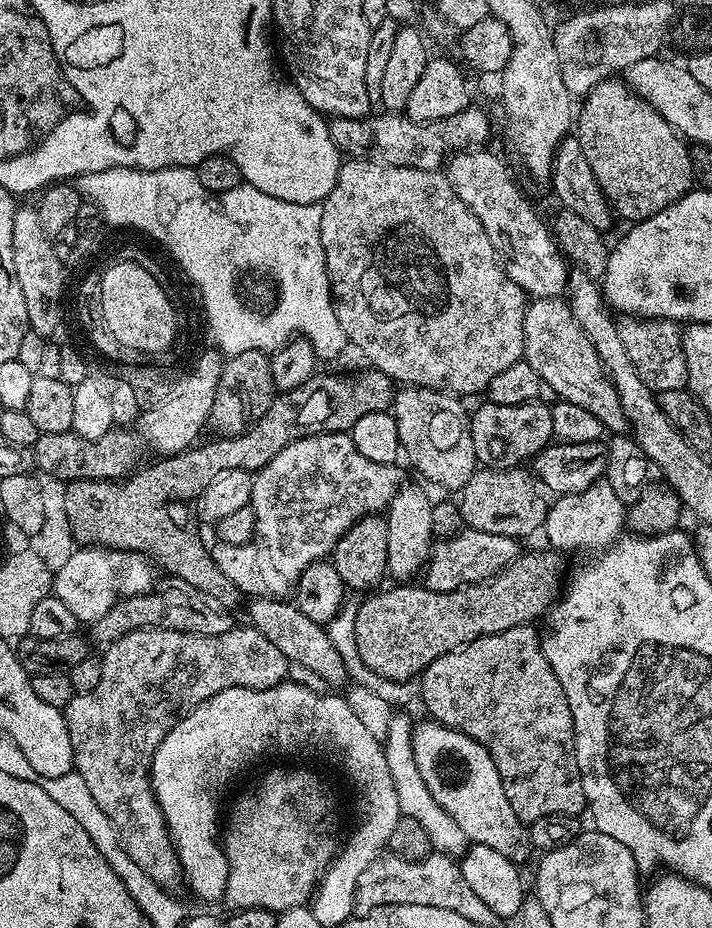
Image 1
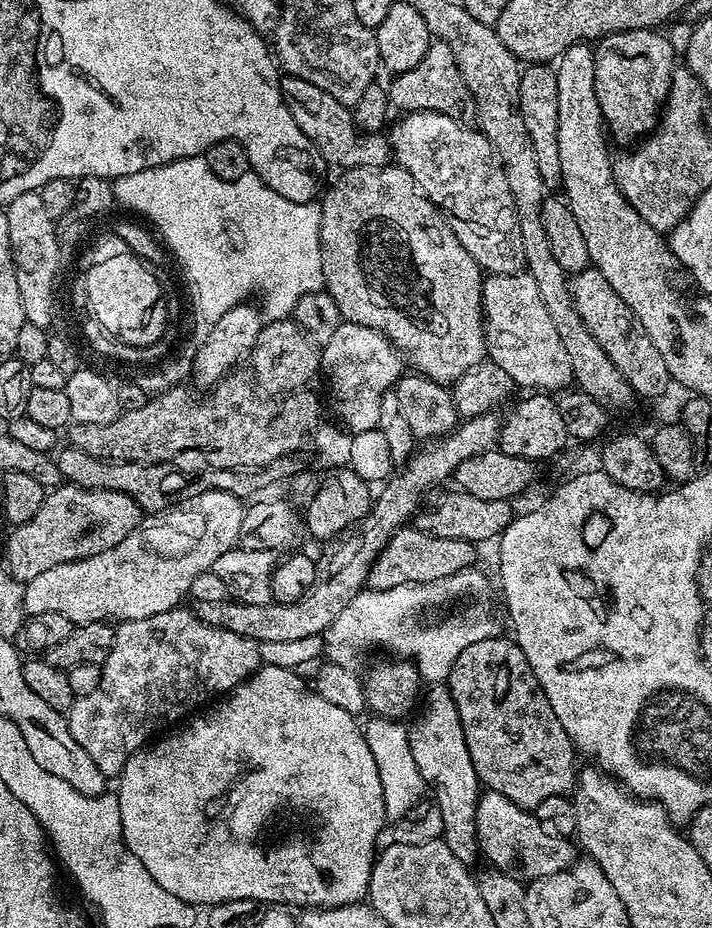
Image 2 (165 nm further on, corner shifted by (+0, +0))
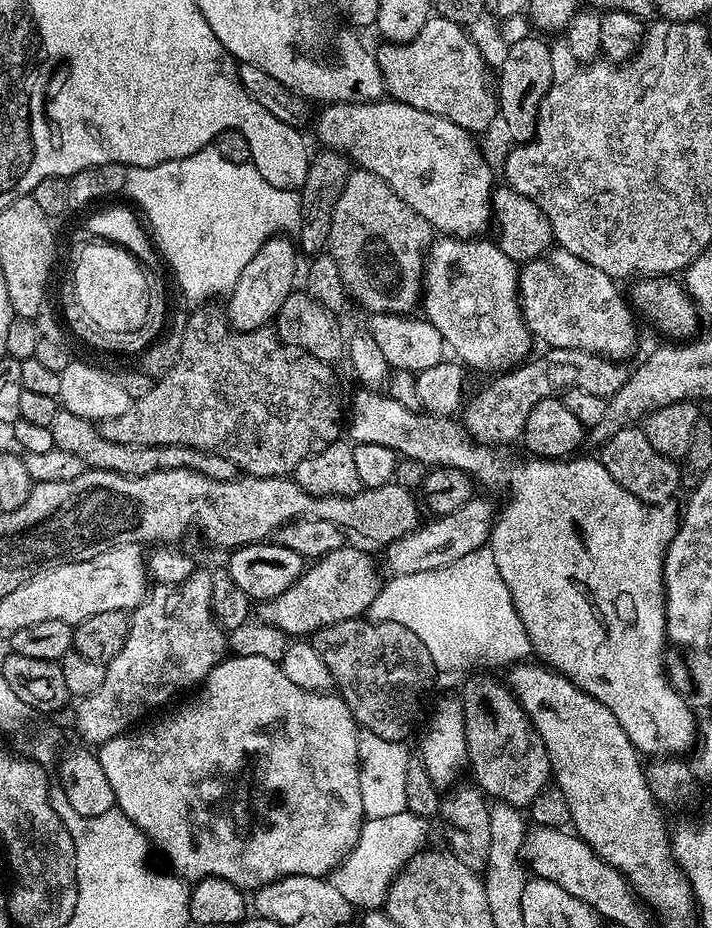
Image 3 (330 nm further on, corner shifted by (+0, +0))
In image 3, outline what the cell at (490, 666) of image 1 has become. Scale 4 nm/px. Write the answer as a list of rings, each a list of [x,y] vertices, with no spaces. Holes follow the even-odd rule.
[[[476,676],[462,691],[465,720],[465,742],[467,767],[472,767],[475,787],[484,793],[485,797],[502,804],[512,804],[515,808],[527,809],[528,803],[539,794],[543,788],[549,787],[552,767],[544,749],[544,743],[530,718],[524,713],[524,707],[518,703],[512,689],[507,683],[491,680],[488,676]]]

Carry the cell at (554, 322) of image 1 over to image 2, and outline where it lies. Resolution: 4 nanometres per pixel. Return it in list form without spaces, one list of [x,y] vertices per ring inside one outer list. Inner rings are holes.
[[[525,270],[501,276],[489,275],[484,282],[482,303],[484,304],[484,347],[487,359],[493,364],[502,366],[502,370],[510,374],[513,385],[520,387],[521,384],[522,387],[528,388],[524,390],[552,390],[548,388],[564,390],[573,383],[566,346],[562,346],[558,330],[554,330],[554,321],[550,319],[550,314],[542,303],[542,294],[538,294],[538,286],[530,273]]]

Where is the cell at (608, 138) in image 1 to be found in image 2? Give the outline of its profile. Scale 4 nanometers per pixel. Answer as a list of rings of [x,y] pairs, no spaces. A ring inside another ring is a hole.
[[[639,28],[612,32],[595,41],[594,94],[598,94],[601,120],[611,139],[620,144],[631,145],[656,131],[672,85],[672,71],[678,66],[677,49],[672,49],[662,33],[654,28]]]

